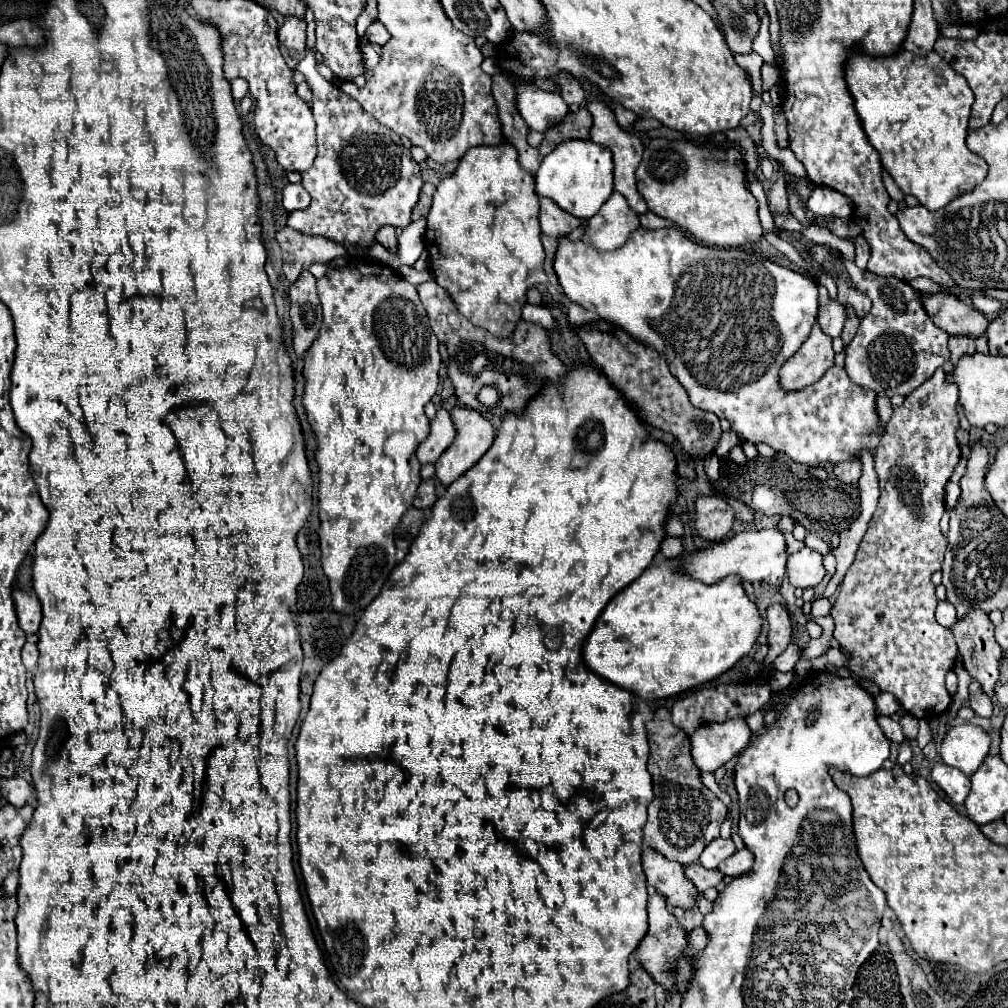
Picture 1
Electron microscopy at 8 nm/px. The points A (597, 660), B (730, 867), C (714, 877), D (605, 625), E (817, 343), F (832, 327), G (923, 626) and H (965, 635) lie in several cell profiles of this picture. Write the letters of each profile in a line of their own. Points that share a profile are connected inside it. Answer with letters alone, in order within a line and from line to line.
A D
B
C
E
F
G
H

